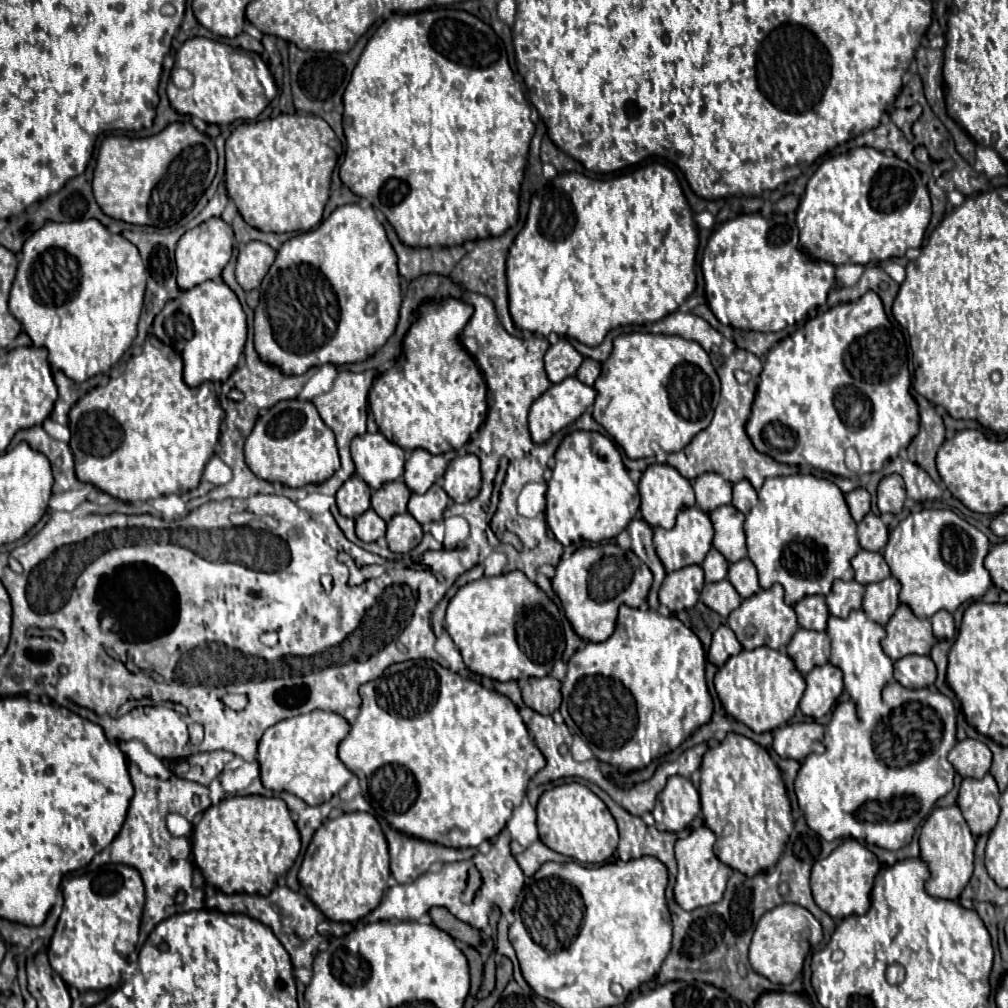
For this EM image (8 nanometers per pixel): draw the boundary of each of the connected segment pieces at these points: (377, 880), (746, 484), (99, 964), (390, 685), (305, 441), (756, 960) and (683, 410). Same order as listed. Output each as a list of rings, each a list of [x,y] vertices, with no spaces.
[[[342,813],[314,833],[302,861],[298,881],[314,905],[332,921],[356,921],[378,907],[384,881],[390,877],[388,841],[370,813]]]
[[[742,479],[738,483],[734,483],[734,499],[732,505],[742,511],[744,515],[752,509],[752,503],[756,501],[756,489],[750,485],[750,481]]]
[[[106,865],[90,875],[69,877],[62,892],[62,913],[47,951],[52,969],[78,991],[116,987],[126,961],[138,960],[137,945],[144,907],[140,873],[128,865]]]
[[[416,659],[416,661],[402,661],[402,663],[394,663],[390,665],[378,679],[368,681],[360,687],[360,697],[362,697],[362,705],[360,705],[360,713],[356,723],[352,725],[348,737],[340,743],[338,747],[338,757],[340,761],[360,779],[360,787],[362,787],[362,795],[366,797],[366,801],[374,807],[374,811],[382,817],[386,817],[386,821],[410,835],[410,837],[420,837],[424,841],[432,841],[438,845],[446,845],[446,847],[478,847],[480,843],[496,837],[508,823],[508,819],[512,817],[512,811],[522,803],[522,799],[526,797],[526,787],[528,781],[546,765],[544,755],[540,753],[540,749],[536,747],[536,743],[532,741],[516,705],[500,695],[494,689],[486,689],[476,681],[468,681],[464,677],[460,677],[458,673],[452,673],[450,669],[442,667],[436,661],[430,659]]]
[[[280,401],[258,417],[252,433],[244,443],[246,463],[252,473],[270,483],[278,481],[288,487],[322,483],[340,469],[338,447],[332,429],[320,419],[310,401]]]
[[[796,903],[778,905],[772,911],[766,911],[756,925],[750,945],[750,965],[756,973],[768,977],[772,983],[788,985],[802,971],[806,953],[820,941],[822,941],[822,927],[808,909]]]
[[[622,333],[622,335],[618,335],[618,337],[614,339],[614,349],[612,349],[610,357],[602,363],[602,373],[600,373],[598,381],[594,383],[594,389],[598,391],[598,395],[596,395],[596,403],[594,403],[592,417],[608,431],[608,435],[616,441],[618,447],[624,449],[624,453],[626,453],[630,459],[640,459],[640,457],[650,457],[650,455],[654,455],[652,443],[656,443],[656,445],[658,445],[662,451],[666,451],[666,453],[674,453],[674,451],[684,449],[684,447],[692,441],[692,437],[694,437],[698,431],[706,429],[706,427],[710,425],[710,421],[712,421],[714,407],[718,405],[718,397],[720,397],[720,379],[718,379],[718,375],[716,375],[716,371],[714,371],[714,367],[712,367],[712,363],[710,363],[708,353],[706,353],[696,341],[688,341],[688,339],[682,339],[682,337],[678,337],[678,335]]]

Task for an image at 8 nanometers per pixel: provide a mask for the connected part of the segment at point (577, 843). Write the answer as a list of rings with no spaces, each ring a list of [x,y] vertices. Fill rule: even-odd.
[[[564,783],[542,793],[536,811],[540,841],[566,857],[572,857],[580,863],[602,863],[618,847],[618,829],[614,817],[606,809],[604,801],[586,785]]]

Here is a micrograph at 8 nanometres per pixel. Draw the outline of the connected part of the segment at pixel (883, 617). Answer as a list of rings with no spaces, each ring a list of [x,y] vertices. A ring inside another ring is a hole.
[[[886,577],[884,581],[870,583],[866,585],[862,609],[872,621],[886,625],[900,605],[898,593],[900,593],[900,581],[896,577]]]

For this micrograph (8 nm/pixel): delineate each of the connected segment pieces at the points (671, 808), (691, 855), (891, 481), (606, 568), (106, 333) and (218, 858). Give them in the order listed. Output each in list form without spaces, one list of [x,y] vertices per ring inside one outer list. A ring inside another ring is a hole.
[[[682,775],[668,777],[666,787],[656,797],[652,811],[660,831],[682,831],[700,813],[700,795],[690,779]]]
[[[698,827],[694,829],[688,837],[676,841],[676,859],[678,859],[678,879],[674,887],[676,903],[692,911],[696,907],[706,907],[712,903],[718,903],[722,899],[722,893],[726,889],[726,881],[730,875],[730,867],[724,865],[712,851],[714,847],[714,833],[708,827]]]
[[[888,475],[878,485],[878,509],[880,513],[898,513],[906,501],[906,489],[900,475]]]
[[[592,545],[582,547],[570,555],[570,559],[562,559],[556,567],[556,575],[552,579],[552,587],[560,597],[566,617],[572,623],[574,631],[586,641],[606,641],[610,633],[614,633],[614,621],[618,617],[620,605],[640,607],[646,601],[648,589],[652,583],[650,569],[632,553],[622,551],[618,545]]]
[[[98,219],[70,221],[70,223],[46,221],[44,227],[34,231],[24,241],[20,263],[18,263],[18,271],[16,271],[16,279],[14,279],[12,291],[10,291],[10,311],[22,323],[22,327],[30,335],[32,343],[36,347],[46,347],[48,349],[48,361],[50,361],[52,371],[62,371],[72,381],[86,381],[86,379],[90,379],[90,377],[94,377],[98,373],[106,373],[124,355],[124,351],[130,349],[130,345],[132,345],[132,341],[136,337],[136,323],[138,323],[140,309],[142,309],[142,303],[144,303],[144,291],[146,291],[146,267],[142,263],[138,247],[132,245],[126,237],[110,233]]]
[[[262,795],[230,797],[208,807],[194,827],[190,843],[194,863],[206,883],[224,893],[268,895],[300,853],[300,833],[286,803],[278,797]]]

